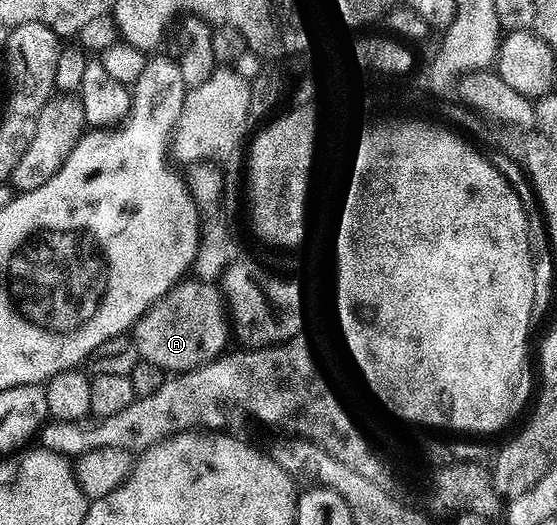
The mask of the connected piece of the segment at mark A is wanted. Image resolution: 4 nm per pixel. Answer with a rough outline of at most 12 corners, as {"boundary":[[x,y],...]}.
{"boundary":[[182,280],[135,321],[138,358],[164,373],[220,356],[213,285]]}

